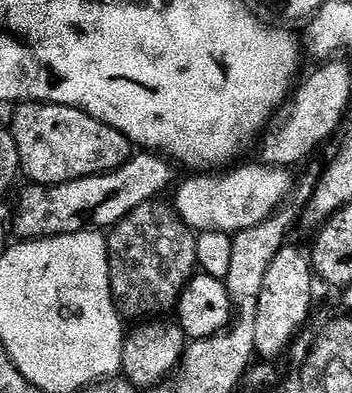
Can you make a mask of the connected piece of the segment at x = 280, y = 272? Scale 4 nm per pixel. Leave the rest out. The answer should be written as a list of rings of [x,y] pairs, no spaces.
[[[286,245],[275,253],[259,293],[259,309],[255,317],[258,352],[279,351],[292,339],[293,333],[304,323],[313,307],[313,283],[315,272],[306,252],[304,255],[299,248]]]

